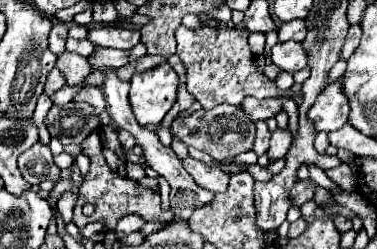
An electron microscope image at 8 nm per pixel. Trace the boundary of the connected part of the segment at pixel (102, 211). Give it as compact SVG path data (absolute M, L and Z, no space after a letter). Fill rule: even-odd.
M98 133L90 135L90 137L82 143L82 147L84 147L84 153L90 157L90 171L88 171L88 175L84 177L82 185L80 185L80 195L78 195L78 199L76 199L74 217L72 217L72 221L74 221L80 229L86 227L88 223L96 223L96 221L98 221L98 223L102 223L106 229L114 231L116 223L118 223L124 215L128 215L128 213L140 213L146 221L160 219L160 221L166 221L166 223L174 217L172 211L162 211L162 209L160 209L160 195L158 195L158 193L154 193L154 191L150 191L150 189L144 189L138 181L132 181L132 179L128 179L128 177L122 177L122 175L118 175L116 171L112 171L112 169L108 167L108 163L106 163L106 159L104 159L102 151L98 149ZM84 203L92 203L92 205L94 205L94 213L92 213L92 215L84 215L84 213L82 213Z

